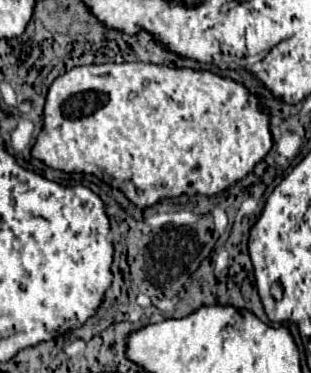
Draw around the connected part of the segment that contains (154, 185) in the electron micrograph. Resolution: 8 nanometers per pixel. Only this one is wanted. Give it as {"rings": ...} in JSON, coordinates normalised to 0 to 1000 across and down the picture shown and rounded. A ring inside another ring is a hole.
{"rings":[[[334,169],[334,174],[277,174],[277,180],[238,180],[232,190],[193,201],[154,239],[148,282],[141,282],[141,335],[135,351],[116,367],[116,383],[103,394],[103,421],[129,426],[141,442],[206,458],[206,464],[289,464],[334,485],[347,485],[360,501],[386,507],[412,539],[424,539],[444,560],[489,555],[514,534],[579,528],[579,523],[695,523],[720,512],[727,501],[752,496],[778,475],[791,475],[810,448],[855,421],[855,410],[875,399],[875,362],[862,346],[862,308],[849,308],[830,292],[830,265],[791,244],[785,228],[752,223],[740,212],[720,212],[707,201],[688,201],[675,190],[624,190],[624,185],[547,185],[534,174],[489,174],[489,169]]]}

